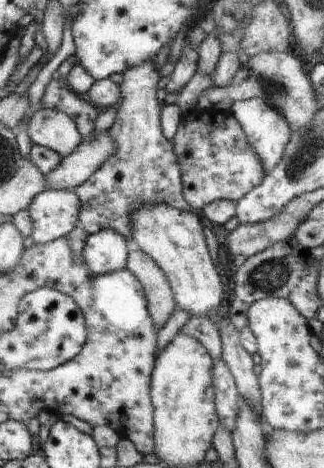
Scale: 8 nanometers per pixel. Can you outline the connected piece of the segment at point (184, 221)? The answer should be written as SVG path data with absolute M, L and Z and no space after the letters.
M157 204L135 210L131 214L131 222L131 243L148 255L162 271L169 284L175 308L184 311L189 319L208 318L210 311L217 312L225 303L227 283L212 265L197 216L167 204Z

